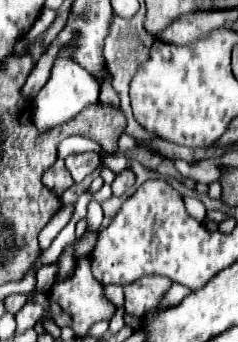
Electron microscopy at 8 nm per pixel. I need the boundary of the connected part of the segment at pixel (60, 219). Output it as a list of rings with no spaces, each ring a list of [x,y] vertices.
[[[68,203],[68,205],[64,205],[64,209],[60,209],[54,217],[52,217],[52,221],[40,231],[40,235],[38,235],[38,241],[40,241],[40,247],[42,249],[48,249],[48,245],[54,241],[54,237],[64,229],[64,225],[72,219],[72,215],[74,215],[74,203]]]

